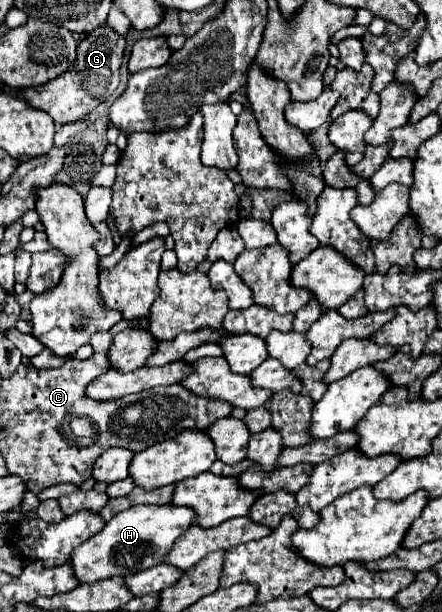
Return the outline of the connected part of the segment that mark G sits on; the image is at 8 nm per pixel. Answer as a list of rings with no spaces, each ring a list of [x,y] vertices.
[[[104,23],[78,43],[76,63],[66,73],[52,79],[50,83],[44,83],[42,87],[24,89],[22,95],[28,101],[28,105],[46,111],[54,119],[54,123],[64,125],[80,121],[86,113],[94,111],[104,99],[108,99],[116,91],[120,83],[122,53],[124,53],[124,37]]]

